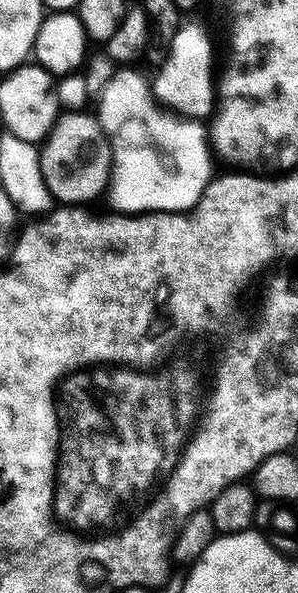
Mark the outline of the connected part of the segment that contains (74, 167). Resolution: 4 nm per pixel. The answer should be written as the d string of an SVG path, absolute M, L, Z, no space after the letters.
M85 110L62 111L52 129L40 144L38 164L44 185L50 191L51 200L62 205L90 205L98 194L107 190L112 170L110 142L106 139L101 125L93 114L86 115Z

